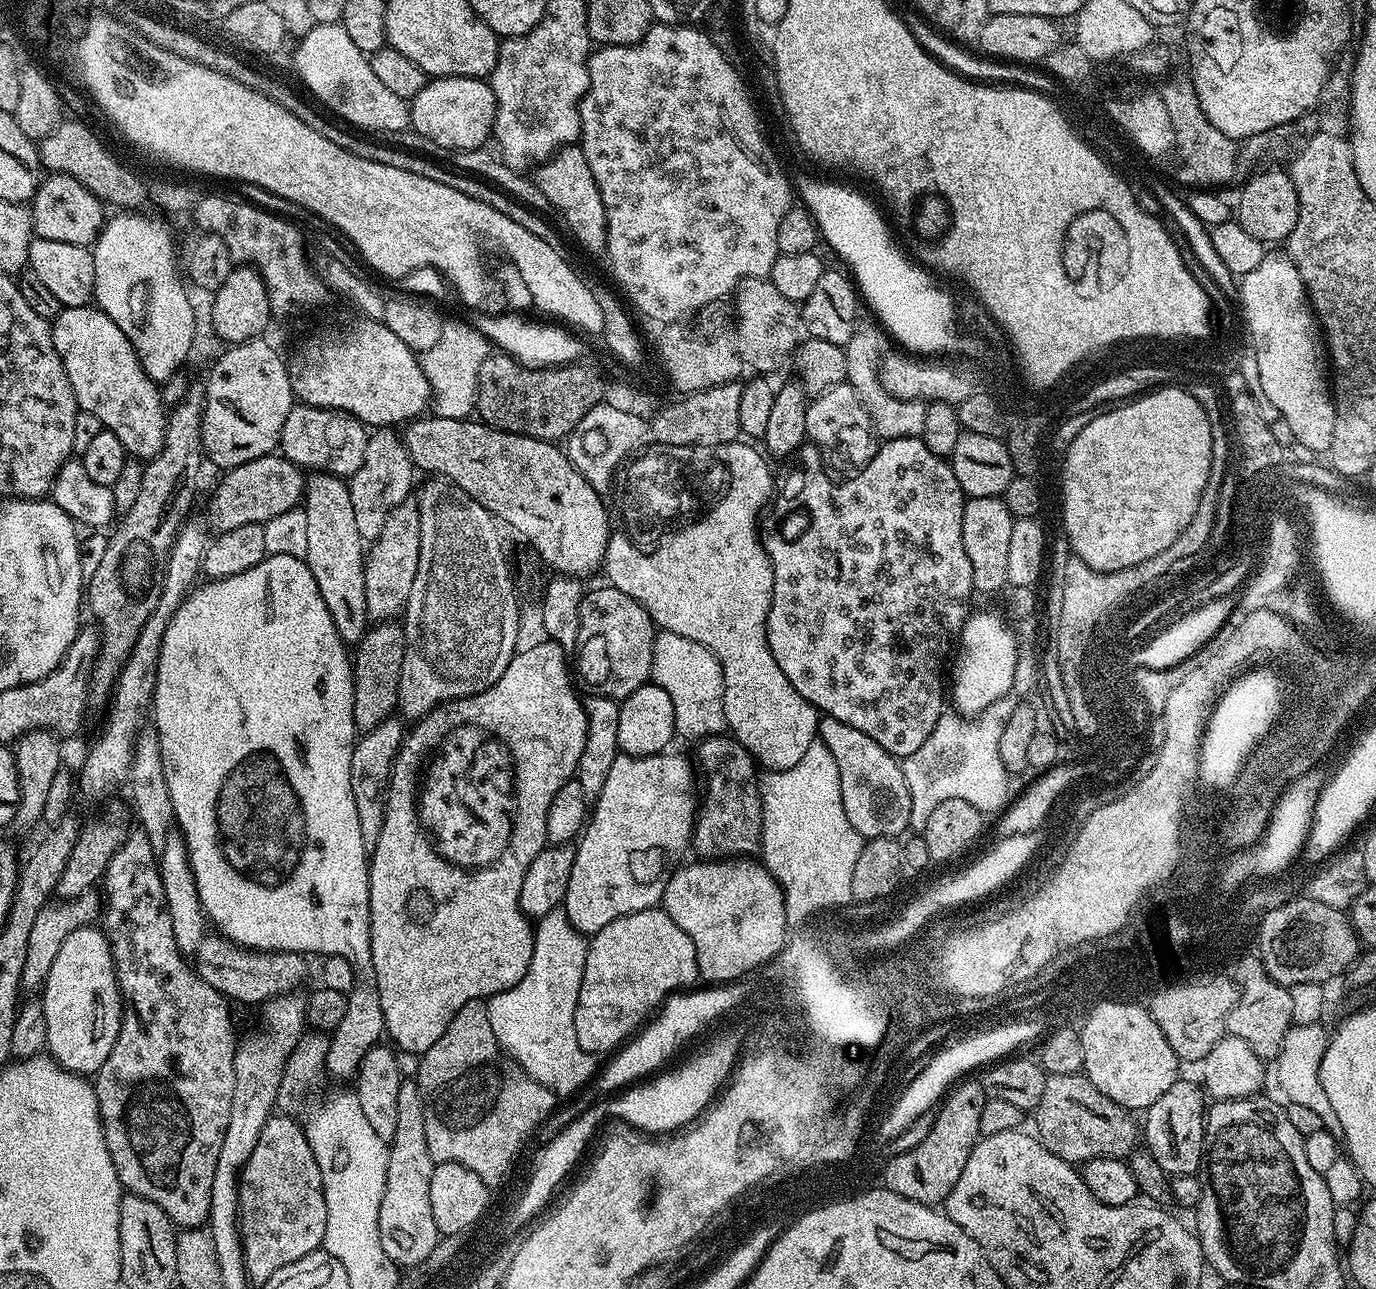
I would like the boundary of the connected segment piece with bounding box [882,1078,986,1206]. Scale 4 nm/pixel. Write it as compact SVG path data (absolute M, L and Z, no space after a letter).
M965 1079L957 1083L943 1097L942 1103L935 1109L936 1121L933 1128L922 1142L913 1149L893 1155L883 1165L882 1180L885 1187L902 1198L910 1197L919 1204L943 1205L944 1199L954 1190L954 1182L962 1175L962 1166L966 1166L966 1158L974 1150L974 1146L982 1138L980 1123L982 1122L982 1106L986 1099L986 1090L979 1079Z

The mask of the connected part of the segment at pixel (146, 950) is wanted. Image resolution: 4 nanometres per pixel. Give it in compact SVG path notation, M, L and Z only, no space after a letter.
M139 830L129 831L120 843L119 850L110 858L108 869L102 877L103 895L106 903L102 908L102 931L108 938L110 960L114 965L116 984L120 987L120 999L126 1002L122 1008L120 1033L114 1042L114 1050L106 1062L102 1062L100 1071L95 1073L94 1087L96 1101L100 1107L100 1124L104 1128L104 1141L110 1150L110 1158L114 1162L114 1170L120 1179L121 1189L127 1190L133 1196L150 1198L154 1206L162 1206L162 1210L172 1219L173 1225L181 1229L201 1227L208 1219L210 1210L211 1187L218 1156L222 1153L222 1140L226 1135L230 1121L230 1102L234 1087L234 1058L238 1037L236 1028L232 1025L230 1001L213 986L204 982L197 969L188 965L185 953L178 950L178 942L174 942L174 926L170 923L170 910L166 906L166 894L162 890L162 878L158 863L157 849L153 848L150 838Z

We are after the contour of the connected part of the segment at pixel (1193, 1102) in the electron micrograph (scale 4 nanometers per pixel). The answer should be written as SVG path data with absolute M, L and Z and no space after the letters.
M1187 1078L1176 1081L1158 1102L1143 1113L1142 1140L1154 1162L1169 1177L1194 1176L1201 1171L1206 1160L1206 1101L1199 1083L1191 1084Z

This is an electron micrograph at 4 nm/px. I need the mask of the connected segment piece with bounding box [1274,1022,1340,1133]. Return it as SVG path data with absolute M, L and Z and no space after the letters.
M1320 1022L1315 1024L1293 1024L1288 1029L1286 1038L1280 1047L1280 1053L1274 1061L1276 1084L1280 1087L1280 1092L1285 1096L1285 1101L1288 1104L1306 1106L1309 1110L1314 1110L1322 1118L1327 1131L1339 1133L1338 1114L1334 1114L1334 1106L1330 1106L1330 1098L1326 1098L1326 1090L1322 1090L1320 1067L1330 1039L1329 1031L1325 1031L1322 1025L1323 1023Z

